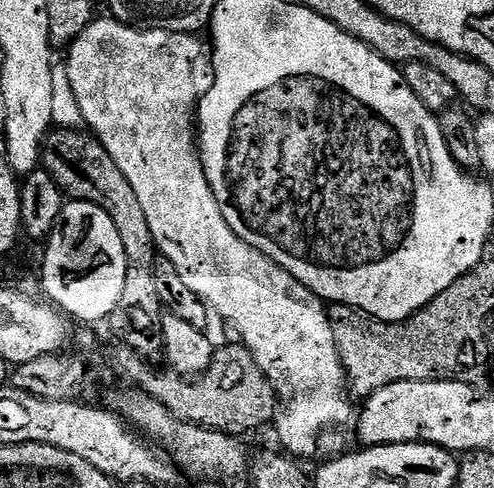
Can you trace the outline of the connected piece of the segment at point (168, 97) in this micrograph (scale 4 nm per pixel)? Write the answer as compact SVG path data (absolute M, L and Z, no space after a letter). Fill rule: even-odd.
M114 19L99 20L92 20L91 25L85 27L85 31L81 31L79 38L66 50L67 58L65 58L69 81L72 83L73 94L76 95L77 103L80 105L80 113L83 116L86 128L99 138L99 142L105 147L105 151L109 151L109 155L113 155L113 163L117 163L117 167L121 167L122 173L125 174L125 179L129 179L133 192L137 195L141 208L145 211L145 219L149 222L149 231L153 231L156 250L169 263L173 263L173 267L177 267L177 275L181 275L181 279L189 287L189 291L193 291L193 295L202 299L210 312L222 315L228 326L234 332L235 329L239 332L238 340L247 346L248 351L251 352L257 363L257 367L265 374L268 383L281 398L277 416L273 421L273 429L279 432L279 441L284 445L280 446L296 459L311 457L319 449L319 436L322 433L327 433L330 429L337 428L338 425L347 425L350 421L352 424L352 398L345 392L345 370L337 351L329 309L323 298L313 291L309 291L309 287L305 287L297 279L293 279L293 275L289 275L289 271L285 271L277 263L273 263L273 259L269 259L265 255L261 255L261 251L249 247L249 243L242 241L229 227L229 223L225 223L225 215L221 215L221 207L217 203L217 199L213 195L213 187L209 185L209 179L205 175L203 158L199 156L196 133L199 101L211 90L211 85L215 81L215 69L211 65L208 46L205 44L204 38L202 41L202 36L194 33L170 33L160 29L136 29L133 25L126 25Z

